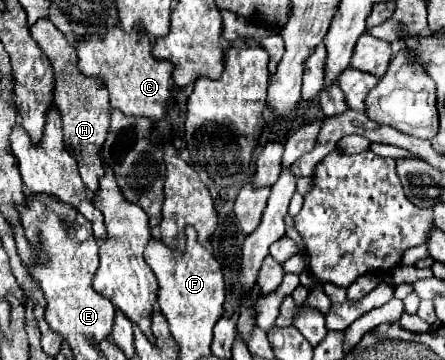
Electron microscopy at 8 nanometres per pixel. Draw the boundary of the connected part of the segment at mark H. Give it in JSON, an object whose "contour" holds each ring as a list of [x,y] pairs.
{"contour":[[[38,20],[34,26],[30,26],[30,32],[54,66],[54,74],[56,74],[54,104],[58,106],[62,116],[66,150],[78,162],[80,176],[86,188],[92,194],[96,194],[100,190],[98,182],[104,176],[104,162],[100,154],[102,154],[102,144],[106,142],[106,136],[108,136],[110,114],[112,114],[106,88],[102,88],[102,82],[98,82],[96,78],[88,78],[78,70],[76,48],[66,40],[66,36],[50,20]]]}

